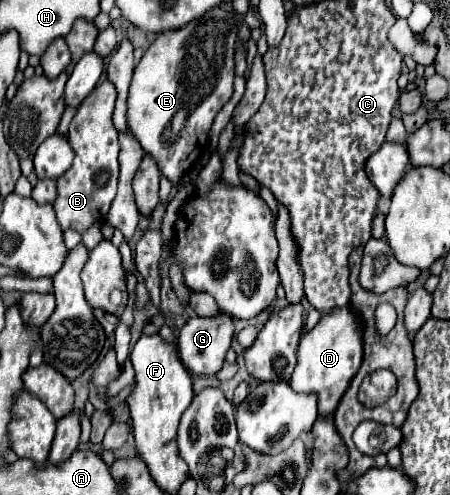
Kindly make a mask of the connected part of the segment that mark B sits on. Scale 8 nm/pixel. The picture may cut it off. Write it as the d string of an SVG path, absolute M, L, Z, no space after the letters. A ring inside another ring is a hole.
M99 83L95 91L91 91L91 95L87 95L87 99L79 105L69 125L69 141L75 149L75 159L65 175L57 179L57 199L53 203L59 225L65 231L73 229L77 233L83 233L91 223L103 221L103 215L107 215L107 207L111 207L111 201L115 199L119 177L119 141L113 127L115 99L117 91L113 83Z

